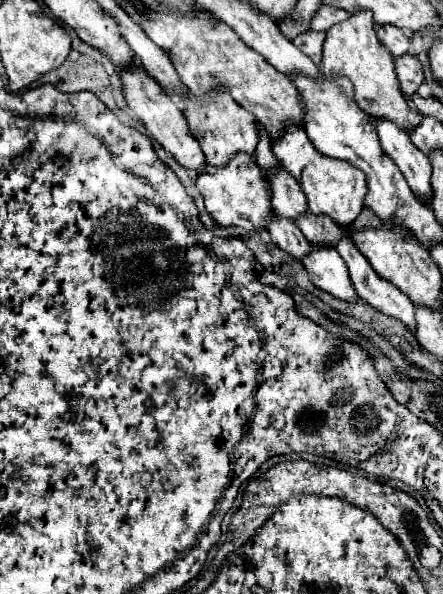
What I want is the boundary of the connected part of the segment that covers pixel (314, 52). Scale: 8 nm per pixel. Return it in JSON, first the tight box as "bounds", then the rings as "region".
{"bounds":[294,31,326,65],"region":[[[306,31],[306,33],[300,33],[296,39],[294,39],[294,45],[306,53],[316,65],[320,65],[322,61],[322,45],[324,45],[324,39],[326,39],[326,31]]]}

